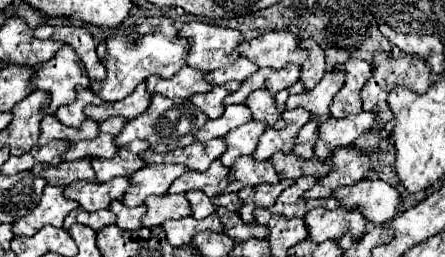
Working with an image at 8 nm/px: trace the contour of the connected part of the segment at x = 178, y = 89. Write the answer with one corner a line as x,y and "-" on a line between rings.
188,66
182,68
178,74
174,74
168,80
148,76
146,88
150,94
162,94
166,98
190,98
196,92
212,90
212,86
204,82
204,72
192,70

